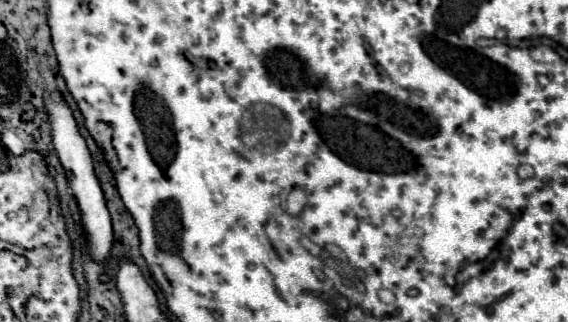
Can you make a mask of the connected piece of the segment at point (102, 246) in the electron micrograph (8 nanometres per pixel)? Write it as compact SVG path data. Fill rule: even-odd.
M50 91L44 97L44 103L46 103L48 119L50 119L54 149L58 153L60 161L62 161L62 167L66 169L68 183L70 183L70 187L72 187L76 199L78 199L78 207L82 211L82 225L84 225L84 229L88 233L88 251L90 251L94 261L102 263L110 255L110 247L112 247L112 223L110 223L110 213L106 209L100 183L98 183L98 179L94 175L94 165L92 165L92 157L90 157L90 151L88 151L86 139L82 137L82 133L78 129L78 123L76 123L74 115L72 115L72 109L64 101L62 93Z

